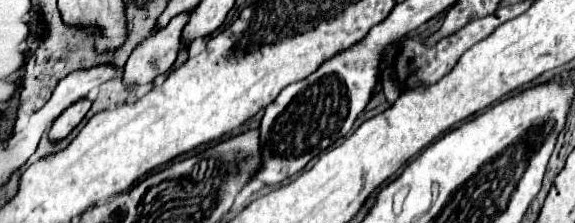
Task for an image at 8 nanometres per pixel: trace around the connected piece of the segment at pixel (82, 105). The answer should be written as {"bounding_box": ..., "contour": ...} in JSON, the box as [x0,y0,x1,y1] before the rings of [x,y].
{"bounding_box":[49,100,91,142],"contour":[[[79,100],[75,106],[69,106],[69,108],[53,122],[53,126],[51,126],[51,130],[49,130],[49,140],[51,140],[51,142],[59,142],[59,140],[67,138],[67,136],[75,130],[75,126],[83,120],[83,116],[89,112],[89,108],[91,108],[91,102],[89,102],[89,100]]]}

